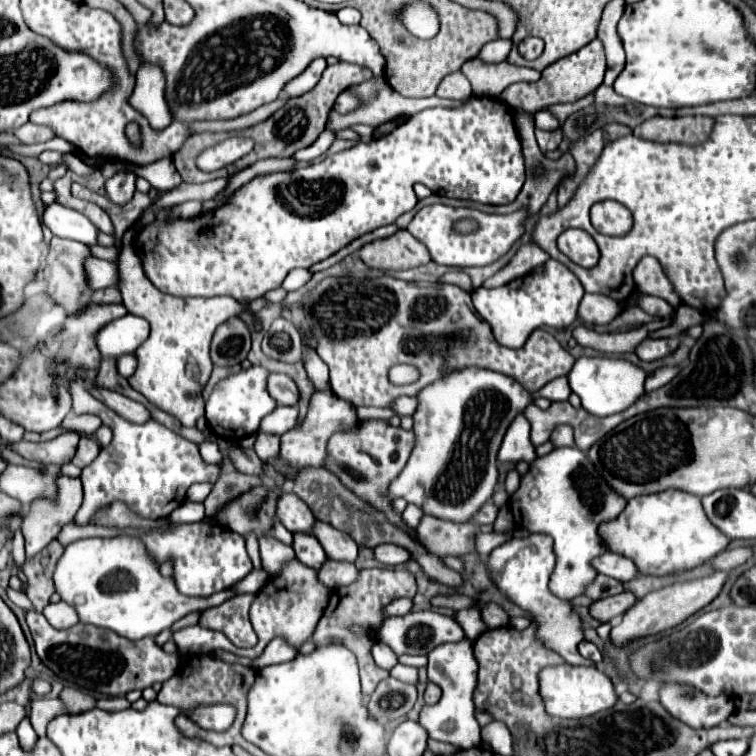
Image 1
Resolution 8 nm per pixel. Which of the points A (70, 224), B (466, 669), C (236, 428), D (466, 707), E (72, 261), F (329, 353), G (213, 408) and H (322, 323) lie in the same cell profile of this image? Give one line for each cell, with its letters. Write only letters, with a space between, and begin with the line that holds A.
A
B D
C G
E
F H

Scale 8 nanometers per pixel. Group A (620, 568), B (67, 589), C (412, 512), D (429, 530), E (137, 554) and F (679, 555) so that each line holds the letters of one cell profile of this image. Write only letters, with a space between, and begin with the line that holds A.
A
B E
C
D
F

